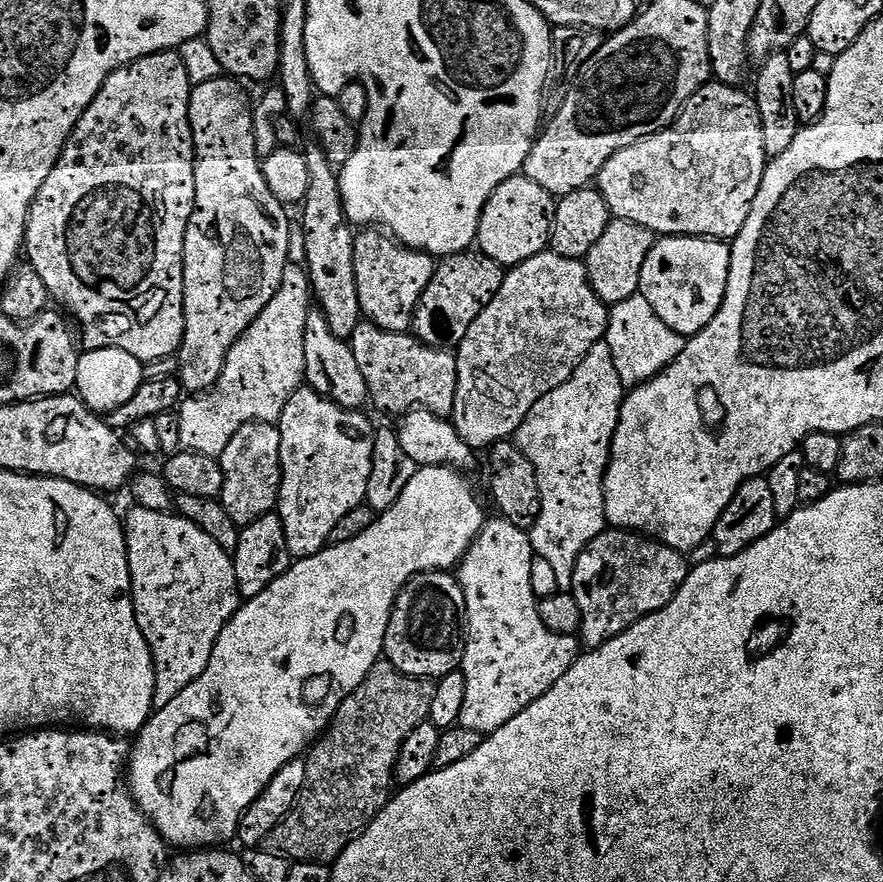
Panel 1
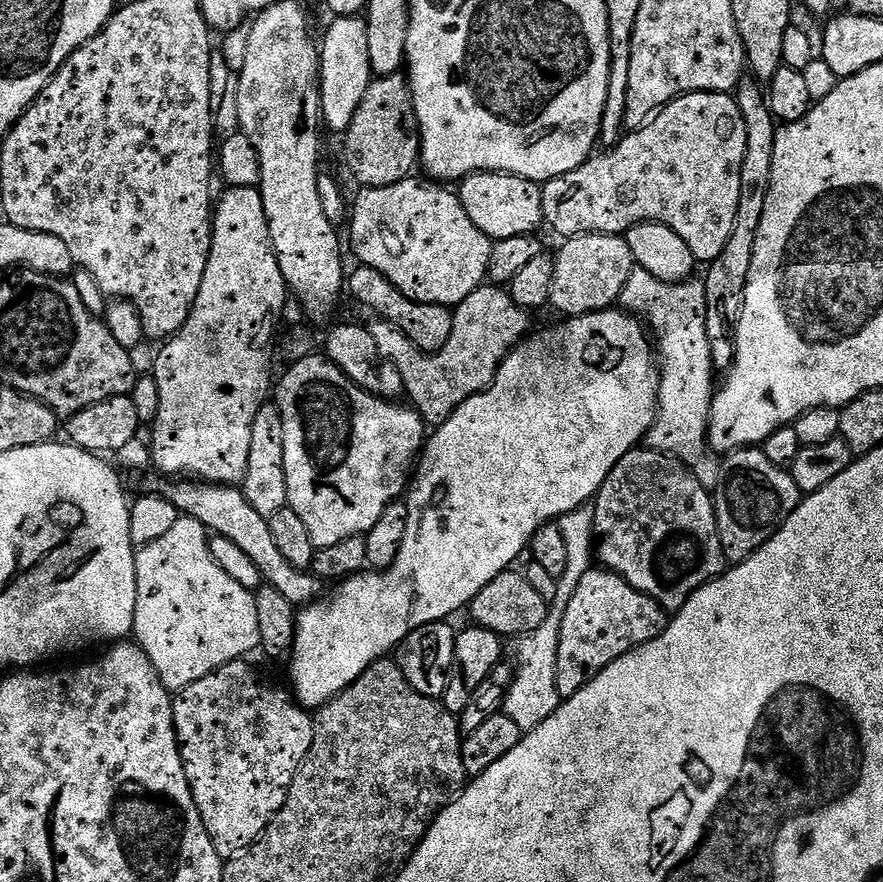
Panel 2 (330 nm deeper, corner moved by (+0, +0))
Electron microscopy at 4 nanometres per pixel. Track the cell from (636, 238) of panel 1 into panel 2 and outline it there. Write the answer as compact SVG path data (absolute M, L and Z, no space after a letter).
M589 232L587 236L574 236L563 241L560 253L555 253L554 282L552 283L551 307L565 312L565 317L585 316L591 312L603 312L617 303L634 267L632 251L623 235L607 236L601 232Z

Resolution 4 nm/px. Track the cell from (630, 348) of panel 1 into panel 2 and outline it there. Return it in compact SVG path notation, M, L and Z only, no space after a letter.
M633 267L618 302L626 312L643 318L647 327L653 331L656 341L660 366L659 402L656 420L644 439L645 447L679 459L695 474L706 490L714 492L718 478L721 476L721 461L715 453L708 452L707 443L708 422L712 413L716 383L714 384L712 378L714 369L710 354L709 334L706 333L706 290L703 281L692 278L683 284L664 283L649 271Z

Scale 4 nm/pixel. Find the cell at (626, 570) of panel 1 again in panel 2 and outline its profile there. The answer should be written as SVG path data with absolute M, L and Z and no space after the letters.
M595 566L589 572L579 573L580 581L574 584L574 598L570 598L566 610L562 614L562 626L558 634L558 662L556 663L556 685L561 698L578 694L582 686L586 686L610 662L622 658L627 652L633 652L646 642L658 638L670 619L663 606L654 602L646 594L634 590L617 572L610 572L603 566Z

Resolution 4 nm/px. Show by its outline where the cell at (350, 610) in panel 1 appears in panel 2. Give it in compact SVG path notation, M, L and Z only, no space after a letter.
M616 306L605 308L603 312L574 316L563 322L565 324L560 324L557 328L548 328L545 332L533 331L531 335L521 340L509 356L500 363L500 369L493 378L492 385L479 392L477 396L462 402L462 406L454 410L452 417L446 423L439 425L433 431L436 432L433 436L431 433L427 437L414 469L414 479L406 492L408 506L406 535L402 537L398 558L394 558L392 565L383 570L365 570L357 576L351 576L349 580L341 580L333 587L336 589L328 597L325 595L299 609L296 617L296 637L290 653L290 661L292 660L290 688L297 701L305 708L319 710L323 704L328 704L338 693L349 688L370 665L377 660L385 659L389 653L399 648L414 630L427 624L447 621L452 618L448 616L454 615L459 608L467 609L478 594L478 590L482 590L482 586L494 582L498 574L509 571L519 561L520 555L531 545L532 535L539 530L541 524L559 521L560 517L585 507L599 494L599 488L606 480L606 476L614 470L620 459L645 439L656 420L660 382L658 356L645 325L635 315Z

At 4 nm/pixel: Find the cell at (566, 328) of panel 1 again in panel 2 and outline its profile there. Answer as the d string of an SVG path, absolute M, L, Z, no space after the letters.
M481 286L470 294L461 304L455 305L452 314L452 329L446 346L442 346L437 352L425 354L416 347L414 342L406 338L397 328L392 327L387 320L373 319L373 324L367 325L368 333L374 338L374 346L378 346L378 354L382 354L384 360L389 360L402 374L404 391L411 407L419 412L425 425L439 426L447 422L470 397L477 396L479 392L492 385L493 378L498 374L500 363L512 352L512 349L529 335L529 313L519 308L507 291L500 286Z

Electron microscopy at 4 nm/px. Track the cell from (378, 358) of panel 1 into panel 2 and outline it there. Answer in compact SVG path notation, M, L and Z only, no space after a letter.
M356 266L353 272L351 269L346 276L346 292L347 295L352 295L362 307L373 308L379 319L387 320L392 327L397 328L402 334L406 334L406 338L410 342L414 342L416 347L425 354L437 352L442 346L446 346L446 342L450 338L453 314L451 307L442 304L419 304L406 298L406 294L402 294L402 290L398 290L386 278L382 278L382 274L378 274L378 270L370 270L363 266Z

